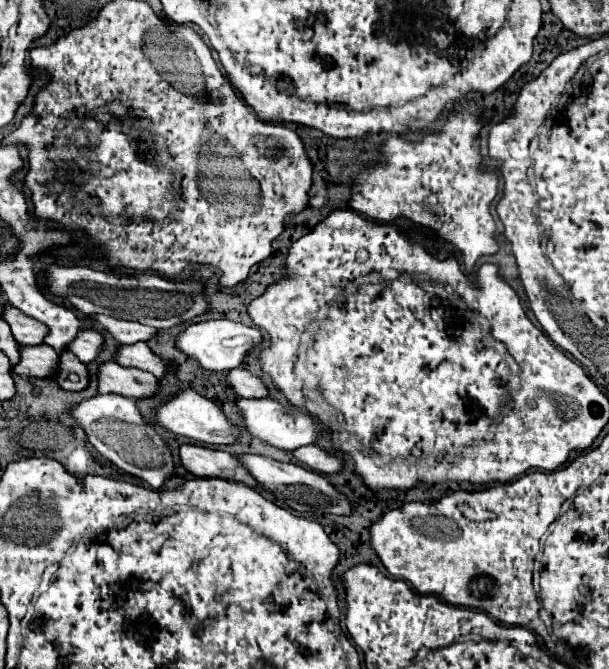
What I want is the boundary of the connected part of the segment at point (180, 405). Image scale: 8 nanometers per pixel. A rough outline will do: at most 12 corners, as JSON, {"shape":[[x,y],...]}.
{"shape":[[180,391],[156,411],[172,433],[234,445],[242,429],[220,405]]}

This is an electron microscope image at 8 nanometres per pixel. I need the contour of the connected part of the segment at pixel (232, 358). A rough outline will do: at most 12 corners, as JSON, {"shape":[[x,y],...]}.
{"shape":[[220,319],[190,325],[176,347],[204,369],[240,367],[264,341]]}

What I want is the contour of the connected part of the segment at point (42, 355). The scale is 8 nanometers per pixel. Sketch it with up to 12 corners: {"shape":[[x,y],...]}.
{"shape":[[50,345],[20,347],[16,375],[48,379],[58,353]]}

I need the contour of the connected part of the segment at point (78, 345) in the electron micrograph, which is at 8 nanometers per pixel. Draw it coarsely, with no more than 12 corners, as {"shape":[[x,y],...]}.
{"shape":[[80,331],[70,351],[84,363],[96,361],[104,345],[100,331]]}

